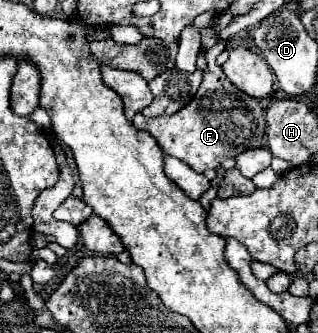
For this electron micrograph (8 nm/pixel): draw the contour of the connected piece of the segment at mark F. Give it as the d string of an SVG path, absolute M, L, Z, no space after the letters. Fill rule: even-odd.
M219 41L215 47L205 51L207 71L203 73L203 83L193 101L187 107L183 107L183 111L171 117L157 117L157 119L145 119L141 113L137 113L133 119L135 129L149 131L157 139L165 155L181 159L197 173L203 173L207 169L217 169L223 159L235 157L241 151L263 147L263 135L265 135L263 107L257 99L249 99L249 95L245 95L243 91L231 89L233 83L225 79L223 69L215 63L213 57L213 51L221 49L225 49L225 45ZM217 87L229 87L227 89L229 93L217 95Z

